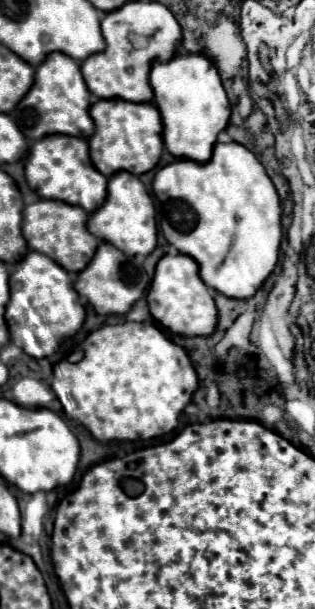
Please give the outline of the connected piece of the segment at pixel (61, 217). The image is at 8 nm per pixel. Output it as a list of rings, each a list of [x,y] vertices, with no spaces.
[[[39,199],[23,209],[23,237],[27,247],[55,259],[55,263],[71,273],[79,273],[83,267],[87,267],[97,249],[97,239],[87,231],[85,223],[87,211],[63,201]]]

